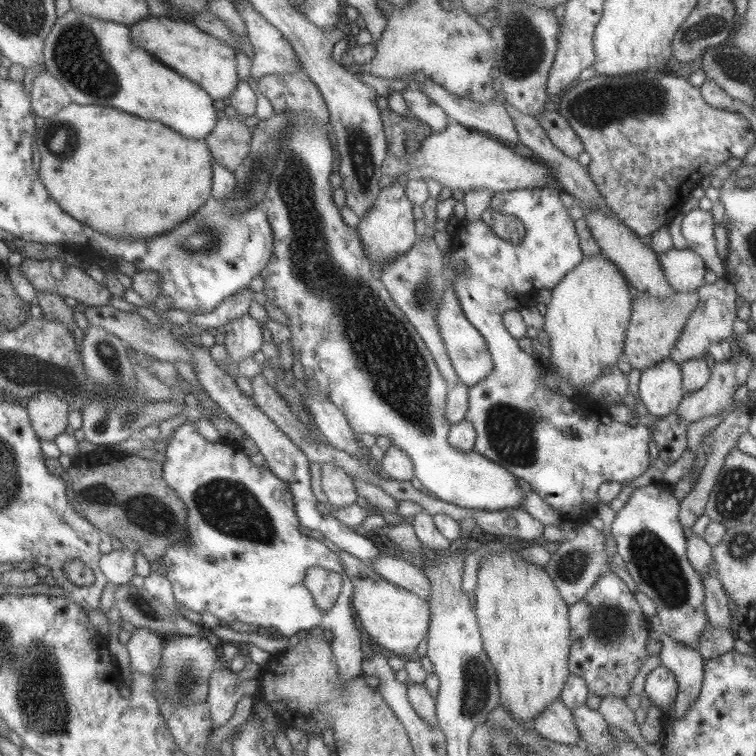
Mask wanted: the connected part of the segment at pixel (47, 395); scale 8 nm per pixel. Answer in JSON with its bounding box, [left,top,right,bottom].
[25,390,67,440]

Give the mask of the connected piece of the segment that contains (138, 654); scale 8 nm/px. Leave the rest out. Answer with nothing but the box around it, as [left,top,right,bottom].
[124,627,163,675]

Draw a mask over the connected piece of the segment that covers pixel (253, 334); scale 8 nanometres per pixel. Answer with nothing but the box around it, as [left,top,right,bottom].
[223,313,264,367]

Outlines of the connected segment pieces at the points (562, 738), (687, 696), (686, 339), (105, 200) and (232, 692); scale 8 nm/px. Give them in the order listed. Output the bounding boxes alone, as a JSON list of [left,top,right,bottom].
[[533,697,579,745],[660,633,704,720],[667,278,739,364],[36,103,213,240],[205,663,259,728]]

